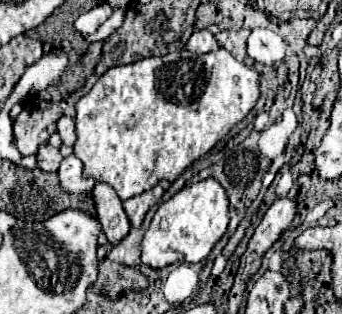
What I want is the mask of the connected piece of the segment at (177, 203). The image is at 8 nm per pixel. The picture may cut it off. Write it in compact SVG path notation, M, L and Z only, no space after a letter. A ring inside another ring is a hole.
M208 177L204 181L186 185L172 199L164 201L154 213L152 223L142 239L142 263L154 269L166 267L174 261L200 263L224 235L228 219L226 191L222 191L222 185L216 179Z

